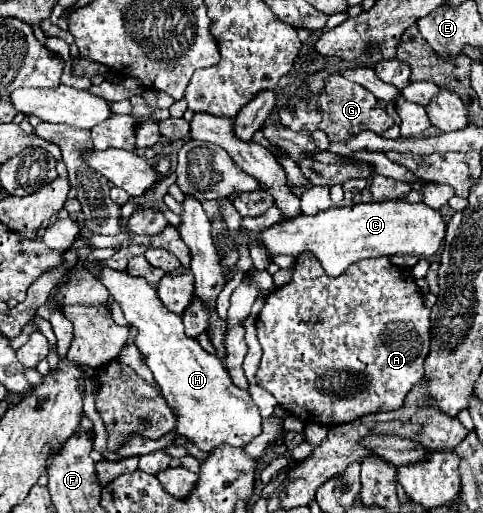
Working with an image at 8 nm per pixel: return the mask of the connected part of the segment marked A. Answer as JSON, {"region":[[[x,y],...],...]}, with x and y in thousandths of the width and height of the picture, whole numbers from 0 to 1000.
{"region":[[[621,499],[621,503],[613,503],[605,546],[555,573],[555,581],[547,589],[547,600],[542,600],[542,608],[530,624],[534,667],[542,674],[542,702],[538,702],[538,713],[534,713],[530,741],[547,760],[555,760],[571,776],[571,784],[596,807],[621,815],[634,827],[638,823],[663,823],[671,830],[687,830],[687,827],[729,823],[729,819],[762,811],[762,807],[795,807],[795,803],[820,799],[820,795],[832,791],[832,784],[841,776],[841,764],[849,764],[849,756],[861,745],[870,745],[874,733],[878,733],[874,710],[878,710],[878,698],[886,694],[886,682],[890,682],[890,604],[882,604],[874,589],[878,589],[874,569],[861,558],[861,546],[849,534],[849,526],[816,519],[803,503],[741,507],[737,515],[716,522],[716,530],[708,530],[704,538],[683,542],[683,538],[671,534],[671,526],[663,522],[663,515],[650,499]]]}

